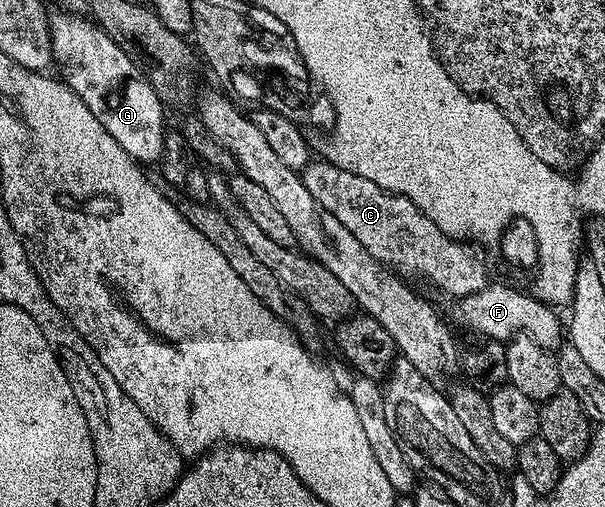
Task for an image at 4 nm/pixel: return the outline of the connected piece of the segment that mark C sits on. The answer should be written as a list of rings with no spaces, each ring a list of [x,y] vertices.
[[[324,158],[316,160],[306,164],[300,173],[303,186],[359,238],[371,258],[398,274],[418,276],[431,287],[457,296],[453,298],[464,298],[485,288],[485,260],[472,243],[453,240],[443,234],[443,230],[407,198],[385,192],[375,186],[375,182],[367,182],[367,178],[359,178]]]

